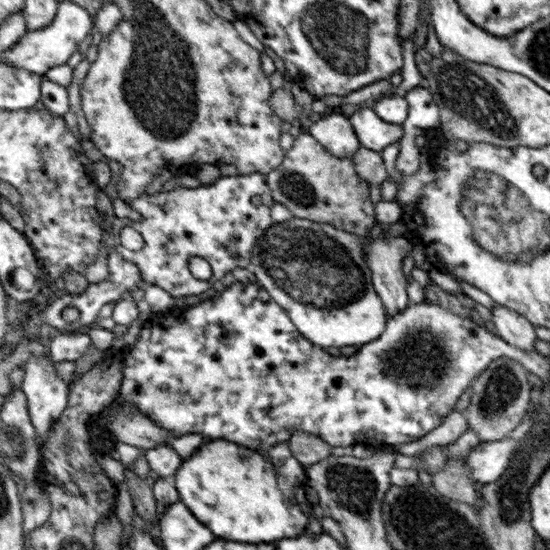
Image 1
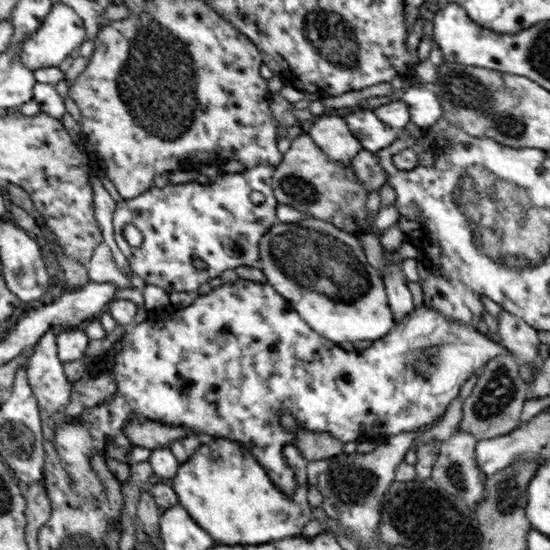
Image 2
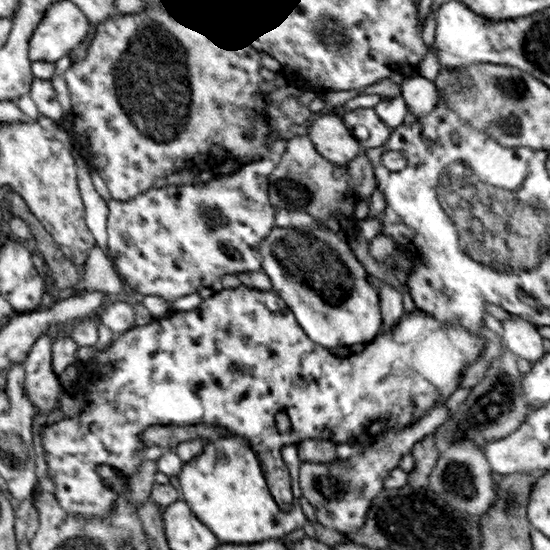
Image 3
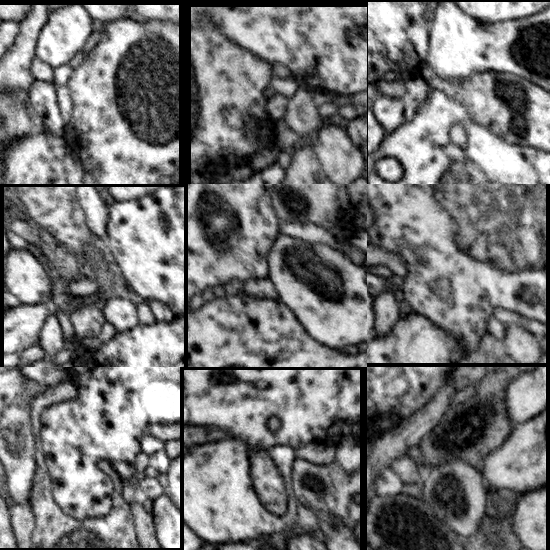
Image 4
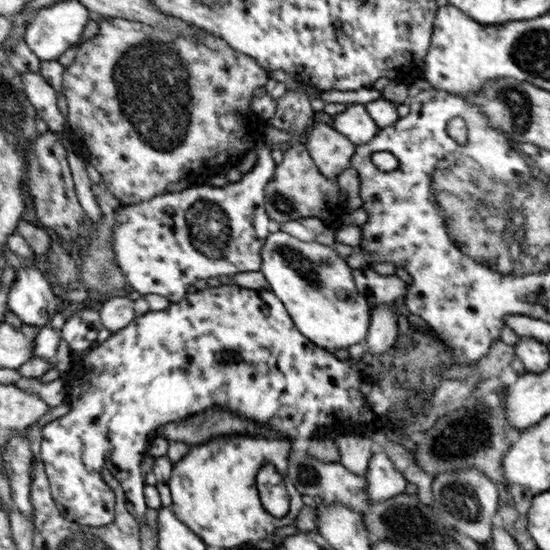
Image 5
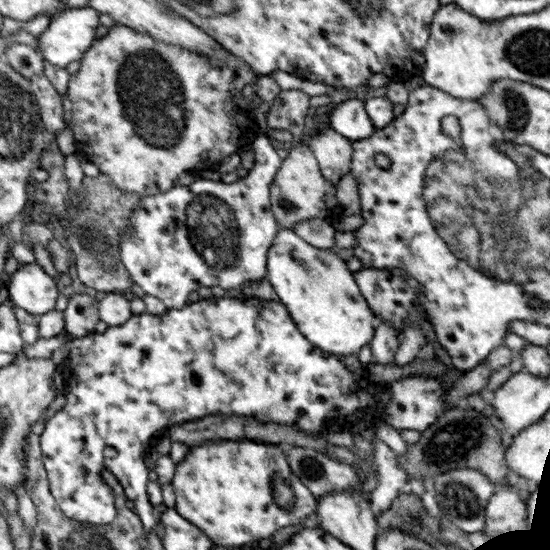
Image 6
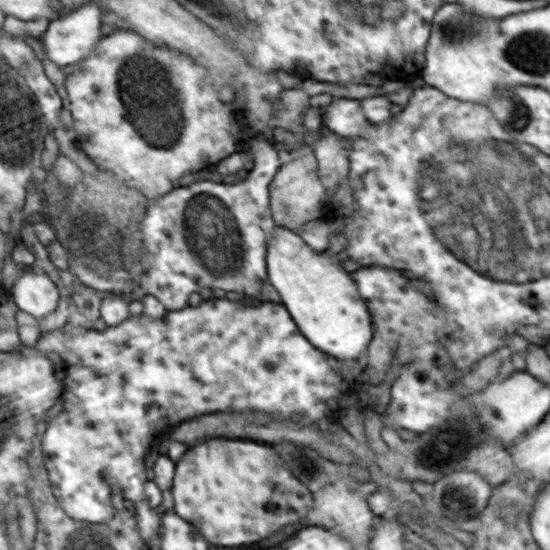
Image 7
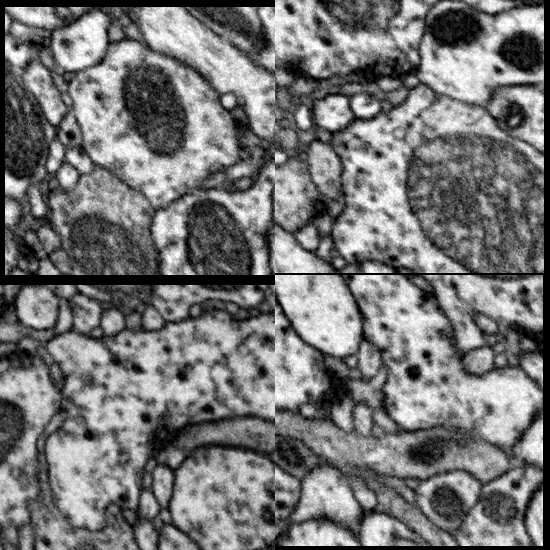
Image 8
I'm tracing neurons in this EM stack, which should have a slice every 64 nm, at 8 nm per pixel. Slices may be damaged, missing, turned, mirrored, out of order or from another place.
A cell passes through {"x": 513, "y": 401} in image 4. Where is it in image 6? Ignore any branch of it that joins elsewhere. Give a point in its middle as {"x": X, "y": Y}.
{"x": 521, "y": 402}

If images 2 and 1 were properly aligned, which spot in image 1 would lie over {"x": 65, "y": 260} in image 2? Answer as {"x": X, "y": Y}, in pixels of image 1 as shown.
{"x": 61, "y": 263}

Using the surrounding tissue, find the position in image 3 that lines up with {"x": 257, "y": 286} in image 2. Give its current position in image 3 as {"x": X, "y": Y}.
{"x": 257, "y": 289}

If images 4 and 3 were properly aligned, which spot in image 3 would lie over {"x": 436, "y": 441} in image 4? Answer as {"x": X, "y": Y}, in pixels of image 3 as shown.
{"x": 444, "y": 435}

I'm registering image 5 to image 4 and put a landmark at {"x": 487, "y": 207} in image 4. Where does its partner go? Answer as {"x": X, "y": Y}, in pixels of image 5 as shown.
{"x": 492, "y": 209}

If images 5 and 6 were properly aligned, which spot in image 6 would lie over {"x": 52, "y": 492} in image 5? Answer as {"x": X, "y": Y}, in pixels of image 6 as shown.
{"x": 52, "y": 488}

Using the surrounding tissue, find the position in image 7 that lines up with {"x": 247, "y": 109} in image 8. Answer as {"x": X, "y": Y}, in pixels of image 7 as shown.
{"x": 242, "y": 102}

